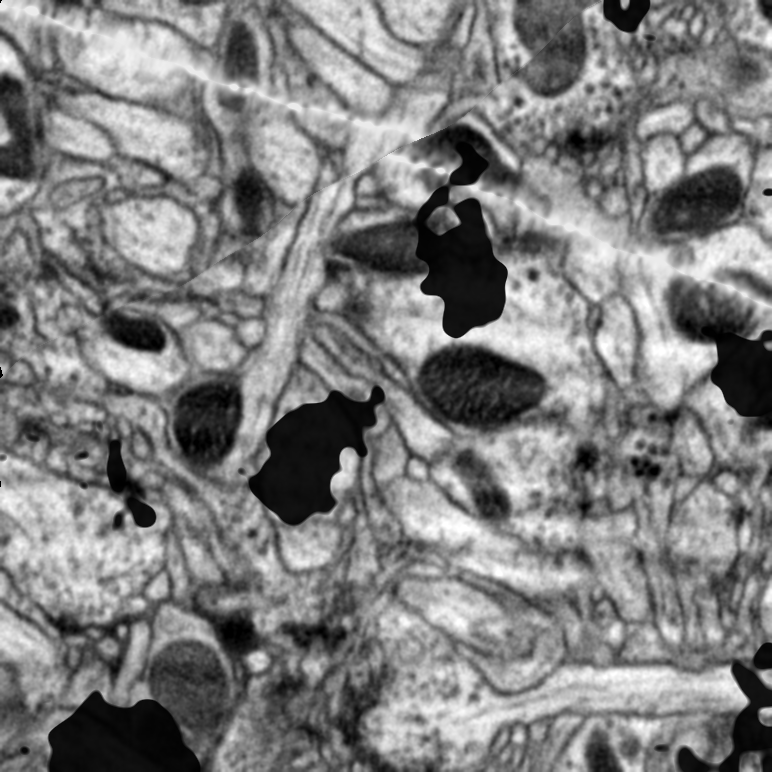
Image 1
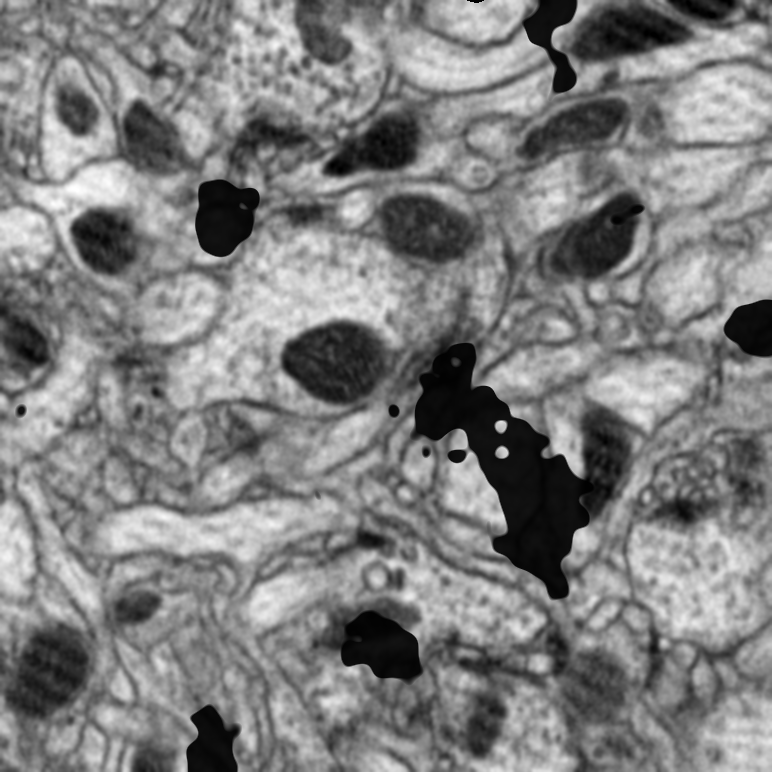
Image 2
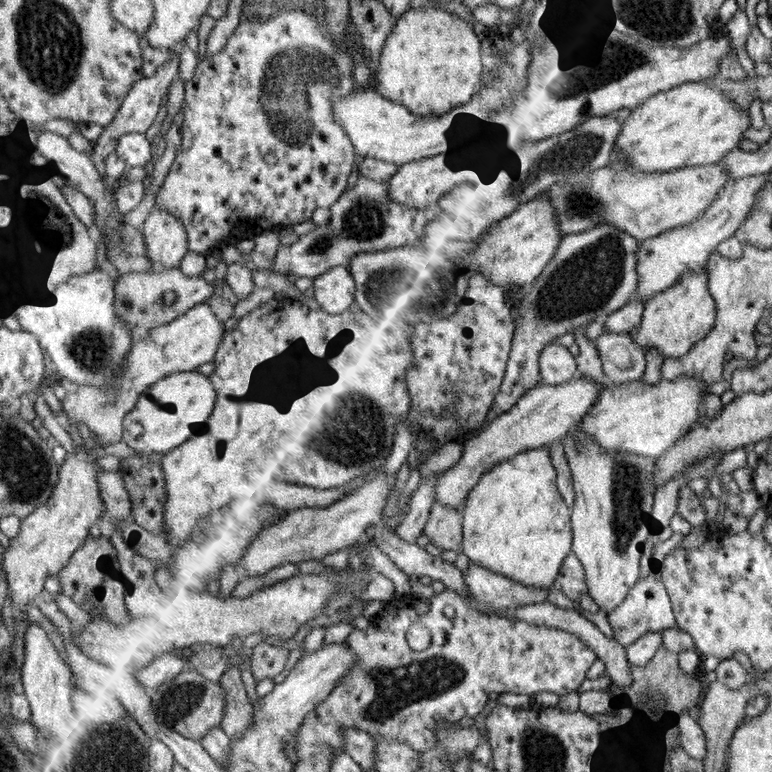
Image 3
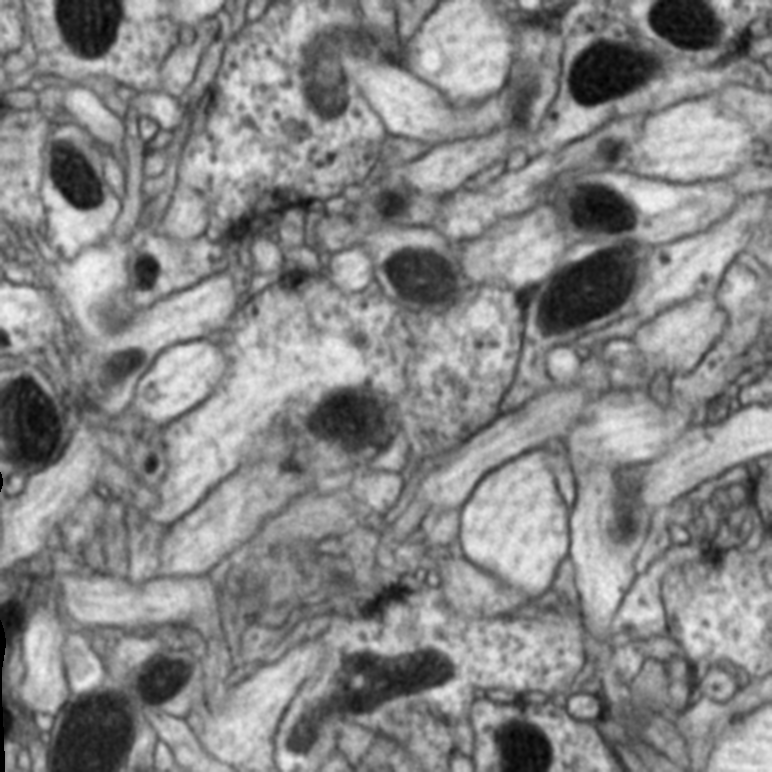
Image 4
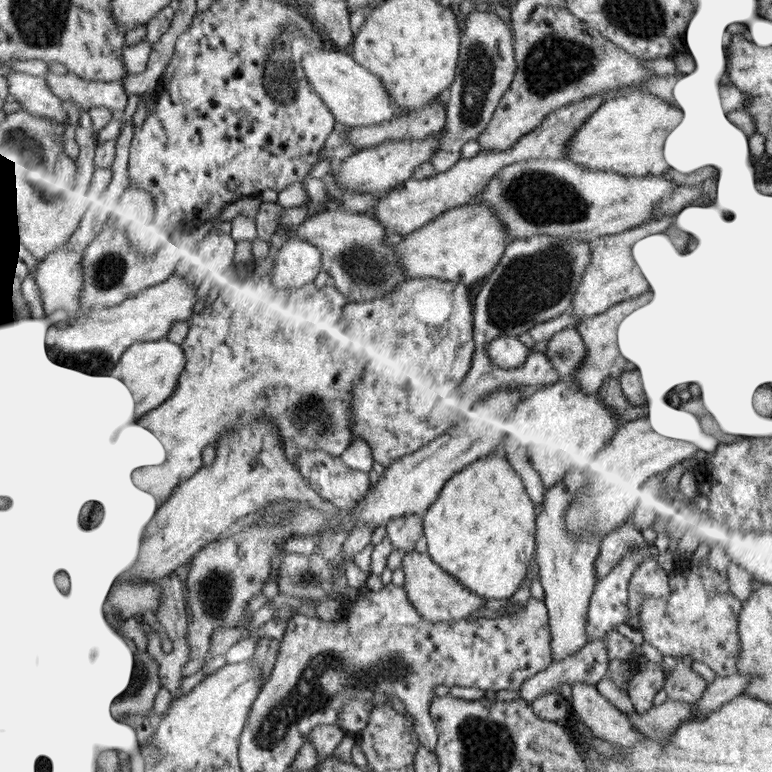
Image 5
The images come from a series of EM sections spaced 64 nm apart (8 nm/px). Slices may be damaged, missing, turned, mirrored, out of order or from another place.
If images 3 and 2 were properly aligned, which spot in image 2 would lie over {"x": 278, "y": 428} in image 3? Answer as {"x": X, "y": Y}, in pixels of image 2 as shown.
{"x": 274, "y": 339}

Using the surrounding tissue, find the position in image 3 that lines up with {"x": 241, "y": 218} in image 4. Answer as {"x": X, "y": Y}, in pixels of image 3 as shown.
{"x": 214, "y": 249}

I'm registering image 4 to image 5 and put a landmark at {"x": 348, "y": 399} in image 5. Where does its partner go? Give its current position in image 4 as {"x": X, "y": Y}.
{"x": 381, "y": 400}

